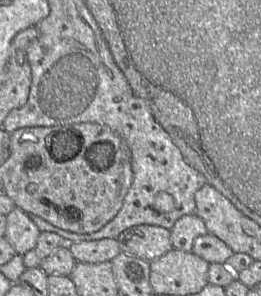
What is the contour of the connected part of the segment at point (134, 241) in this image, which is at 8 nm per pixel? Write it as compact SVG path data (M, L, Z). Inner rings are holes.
M149 224L126 229L117 237L117 241L121 252L146 261L152 261L173 248L170 229Z

